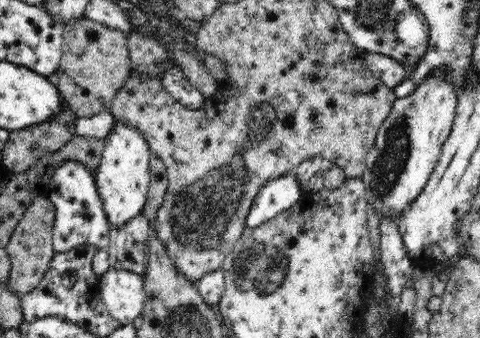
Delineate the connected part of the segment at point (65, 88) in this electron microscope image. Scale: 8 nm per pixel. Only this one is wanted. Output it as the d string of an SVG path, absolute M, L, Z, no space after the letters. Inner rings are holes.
M82 17L66 22L63 36L61 61L53 81L61 98L68 101L78 118L110 111L114 97L132 73L128 34Z

